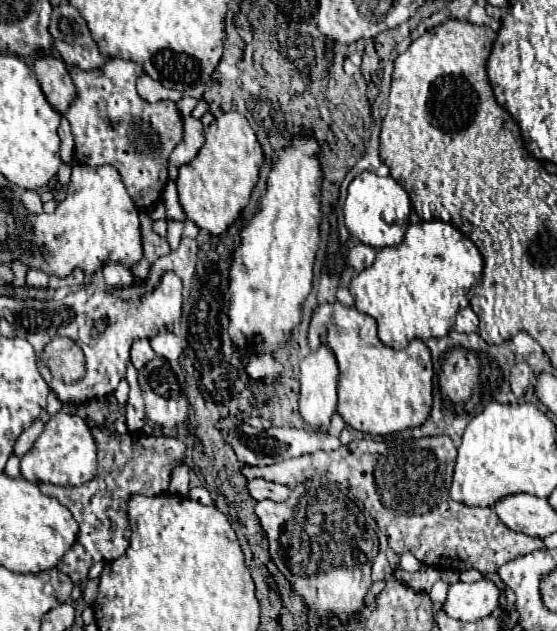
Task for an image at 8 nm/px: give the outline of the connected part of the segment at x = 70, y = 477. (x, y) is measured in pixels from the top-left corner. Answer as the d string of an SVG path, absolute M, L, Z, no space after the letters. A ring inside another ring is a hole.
M63 405L59 413L55 413L45 431L33 445L33 449L21 457L21 475L31 483L55 483L55 485L81 485L95 477L97 461L95 461L95 441L91 437L89 427L77 415L73 405Z

